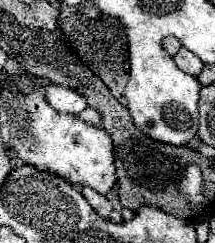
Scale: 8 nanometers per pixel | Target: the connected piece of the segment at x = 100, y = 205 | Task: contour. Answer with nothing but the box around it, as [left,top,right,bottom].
[82,187,114,219]

